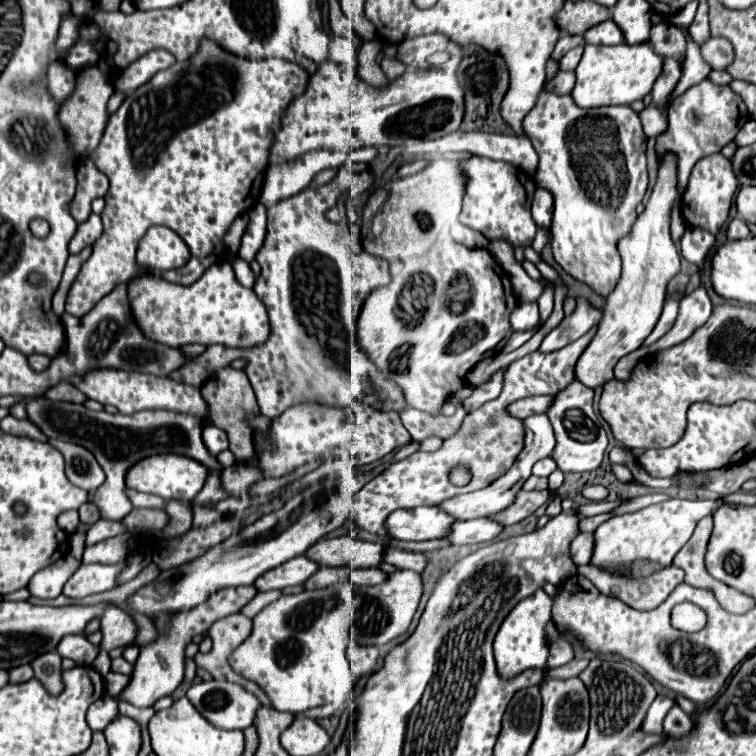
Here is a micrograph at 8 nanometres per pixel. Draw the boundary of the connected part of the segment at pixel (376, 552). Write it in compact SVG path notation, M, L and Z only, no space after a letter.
M339 536L319 540L305 552L305 556L319 566L355 566L357 562L357 568L377 568L385 558L385 548L383 544Z

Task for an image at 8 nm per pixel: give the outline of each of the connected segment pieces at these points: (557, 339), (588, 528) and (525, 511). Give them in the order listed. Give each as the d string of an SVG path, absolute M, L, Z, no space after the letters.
M579 296L575 310L565 316L541 342L541 352L555 352L561 350L565 344L577 340L583 336L583 332L589 332L593 326L599 324L603 316L603 310L595 308L587 298Z
M599 514L599 516L591 516L591 518L581 518L579 530L581 530L581 532L595 532L597 526L603 524L603 522L607 522L611 516L613 516L613 514Z
M541 490L541 492L519 492L515 504L511 504L503 512L495 514L493 520L501 522L503 526L511 526L515 522L521 522L523 518L527 518L529 514L533 514L541 504L545 504L547 498L549 498L549 490Z

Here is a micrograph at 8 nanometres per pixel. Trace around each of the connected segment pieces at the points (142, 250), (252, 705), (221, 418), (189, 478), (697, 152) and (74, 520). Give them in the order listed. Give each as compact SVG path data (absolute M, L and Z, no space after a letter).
M153 226L139 241L137 262L157 270L179 268L187 263L187 244L167 226Z
M227 680L195 682L187 690L187 698L191 700L191 704L195 704L195 708L209 722L213 722L213 726L223 728L223 730L245 730L245 728L249 728L255 722L257 710L261 708L261 702L257 702L257 696L253 696L245 688L241 688L239 684L233 684L233 682L227 682Z
M231 366L227 368L219 368L217 372L211 374L211 378L203 384L203 396L209 404L209 410L211 410L211 422L219 428L223 428L229 436L229 450L235 454L237 462L247 462L253 458L255 454L255 448L253 448L253 442L251 442L251 428L247 424L247 416L249 414L255 414L259 410L257 402L255 402L255 394L253 394L253 388L245 376L245 372L239 372L239 370L233 370Z
M151 456L149 460L141 460L141 464L135 464L129 470L127 484L133 490L161 496L165 502L169 500L181 500L181 502L193 502L195 496L203 490L207 482L209 470L203 464L197 464L197 460L189 460L185 456Z
M703 80L701 84L695 84L681 96L677 96L669 106L669 126L667 130L657 138L657 154L663 152L675 152L679 156L679 190L683 192L689 180L689 174L693 166L715 152L721 152L725 144L729 144L739 128L749 120L747 110L743 106L743 100L729 88L729 86L715 86L711 80Z
M69 510L69 512L63 512L59 516L59 528L65 530L67 534L73 534L79 524L81 524L81 518L79 518L77 510Z

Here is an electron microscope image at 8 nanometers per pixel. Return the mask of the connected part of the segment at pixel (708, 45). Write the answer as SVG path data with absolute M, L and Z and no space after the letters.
M711 36L701 44L701 56L713 70L725 70L733 62L733 48L729 40Z

